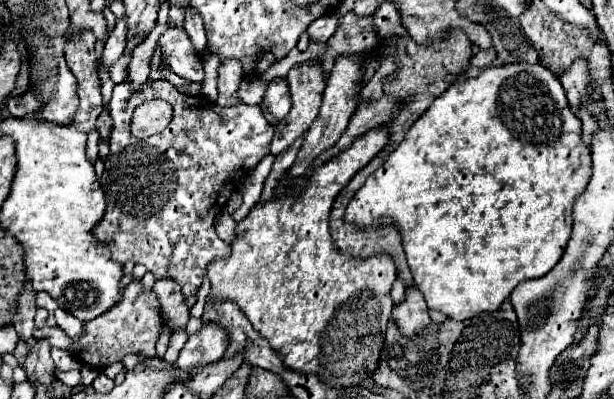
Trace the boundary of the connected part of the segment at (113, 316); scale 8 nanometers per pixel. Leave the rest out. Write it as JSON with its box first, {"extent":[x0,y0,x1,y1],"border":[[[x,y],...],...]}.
{"extent":[34,282,162,370],"border":[[[130,282],[126,288],[122,288],[122,298],[108,312],[104,312],[102,316],[84,324],[82,336],[70,338],[58,326],[54,326],[54,328],[44,326],[44,328],[34,327],[34,338],[50,342],[50,346],[70,350],[76,358],[82,358],[82,364],[104,370],[108,364],[120,362],[128,354],[156,356],[154,344],[162,332],[162,318],[160,318],[158,308],[160,308],[160,304],[150,290],[142,290],[140,282]]]}

